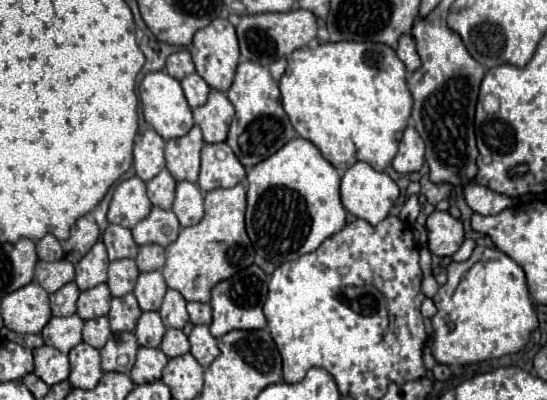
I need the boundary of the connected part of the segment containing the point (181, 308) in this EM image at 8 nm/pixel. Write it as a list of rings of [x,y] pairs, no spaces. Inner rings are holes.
[[[167,290],[159,314],[167,328],[183,328],[189,320],[189,314],[185,310],[185,298],[177,290]]]

